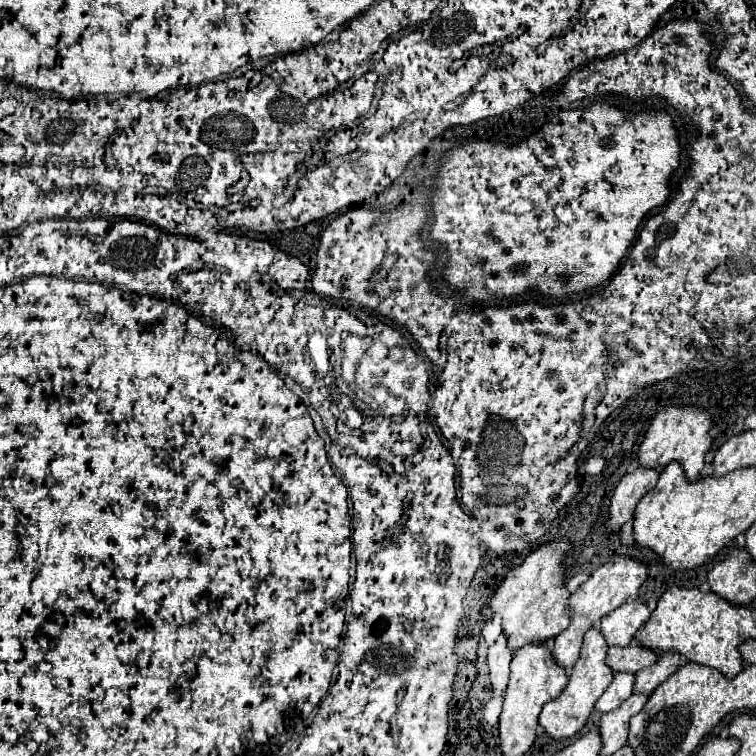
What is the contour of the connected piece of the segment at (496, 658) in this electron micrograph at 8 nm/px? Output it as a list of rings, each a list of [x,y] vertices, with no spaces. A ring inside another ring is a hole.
[[[502,632],[498,640],[488,648],[488,666],[490,666],[490,680],[492,680],[492,690],[494,696],[504,694],[508,676],[510,676],[510,660],[512,660],[512,650],[508,648],[508,638]]]

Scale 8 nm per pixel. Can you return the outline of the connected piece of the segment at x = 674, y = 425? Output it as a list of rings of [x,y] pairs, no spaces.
[[[668,404],[664,410],[660,410],[654,416],[654,420],[652,420],[648,432],[646,432],[646,438],[640,444],[640,450],[638,450],[640,466],[662,470],[668,462],[678,460],[678,462],[682,462],[686,476],[690,480],[696,478],[700,474],[702,466],[704,466],[706,452],[710,450],[710,446],[714,442],[714,438],[710,436],[710,428],[712,426],[714,426],[712,414],[706,408],[672,406],[672,404]]]

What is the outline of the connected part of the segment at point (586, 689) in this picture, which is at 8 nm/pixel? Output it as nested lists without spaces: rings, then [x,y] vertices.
[[[590,628],[584,636],[580,658],[574,664],[572,674],[568,678],[568,686],[560,692],[558,698],[546,702],[544,708],[542,708],[540,724],[552,738],[570,738],[570,736],[574,736],[586,724],[586,720],[588,720],[588,716],[594,708],[594,702],[600,698],[600,694],[612,682],[614,670],[610,670],[610,666],[606,666],[606,650],[608,650],[608,644],[606,644],[602,632],[598,628]]]

